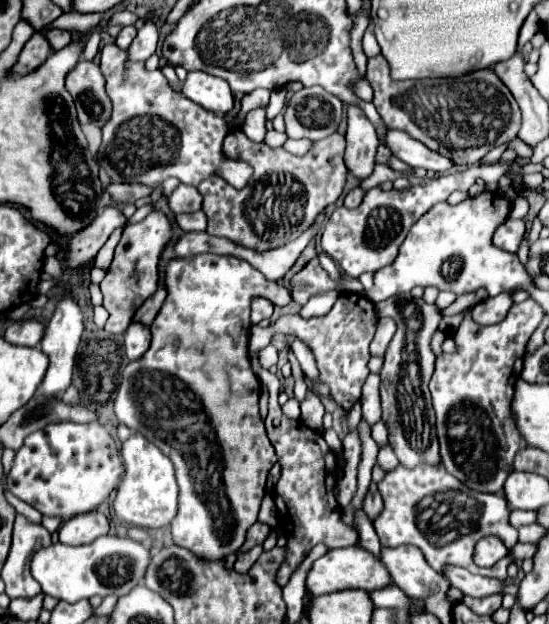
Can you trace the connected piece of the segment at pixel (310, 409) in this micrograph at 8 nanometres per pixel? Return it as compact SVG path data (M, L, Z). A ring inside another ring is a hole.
M308 388L306 392L306 398L300 402L300 410L302 410L302 416L300 420L308 426L308 428L314 428L318 432L322 432L322 416L324 416L324 404L320 402L320 398Z

